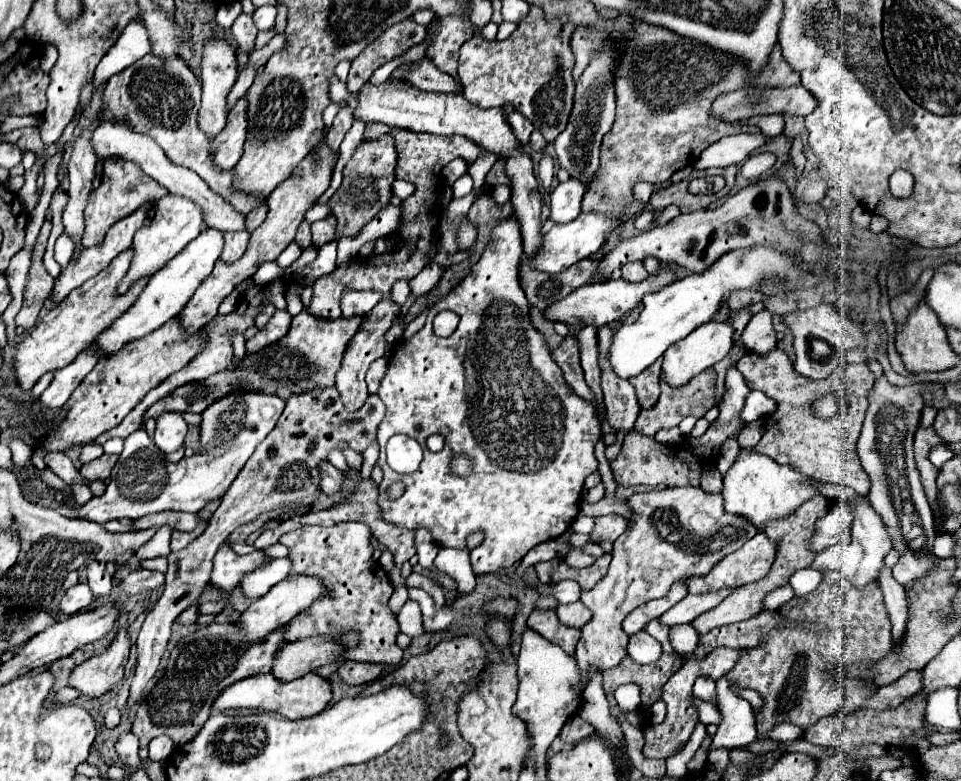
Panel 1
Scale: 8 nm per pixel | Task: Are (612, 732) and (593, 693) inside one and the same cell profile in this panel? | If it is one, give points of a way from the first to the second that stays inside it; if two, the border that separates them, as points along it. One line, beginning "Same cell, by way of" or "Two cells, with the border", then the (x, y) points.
Same cell, by way of (600, 711)

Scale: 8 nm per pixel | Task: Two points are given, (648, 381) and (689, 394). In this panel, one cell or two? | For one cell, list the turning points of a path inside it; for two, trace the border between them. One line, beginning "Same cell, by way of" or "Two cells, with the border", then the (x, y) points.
Two cells, with the border (641, 410), (651, 409), (658, 402), (658, 399), (661, 395), (662, 381)

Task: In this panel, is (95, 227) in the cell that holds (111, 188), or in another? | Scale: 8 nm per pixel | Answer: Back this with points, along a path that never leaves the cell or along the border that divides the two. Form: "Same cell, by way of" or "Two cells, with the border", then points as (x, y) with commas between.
Same cell, by way of (106, 207)

